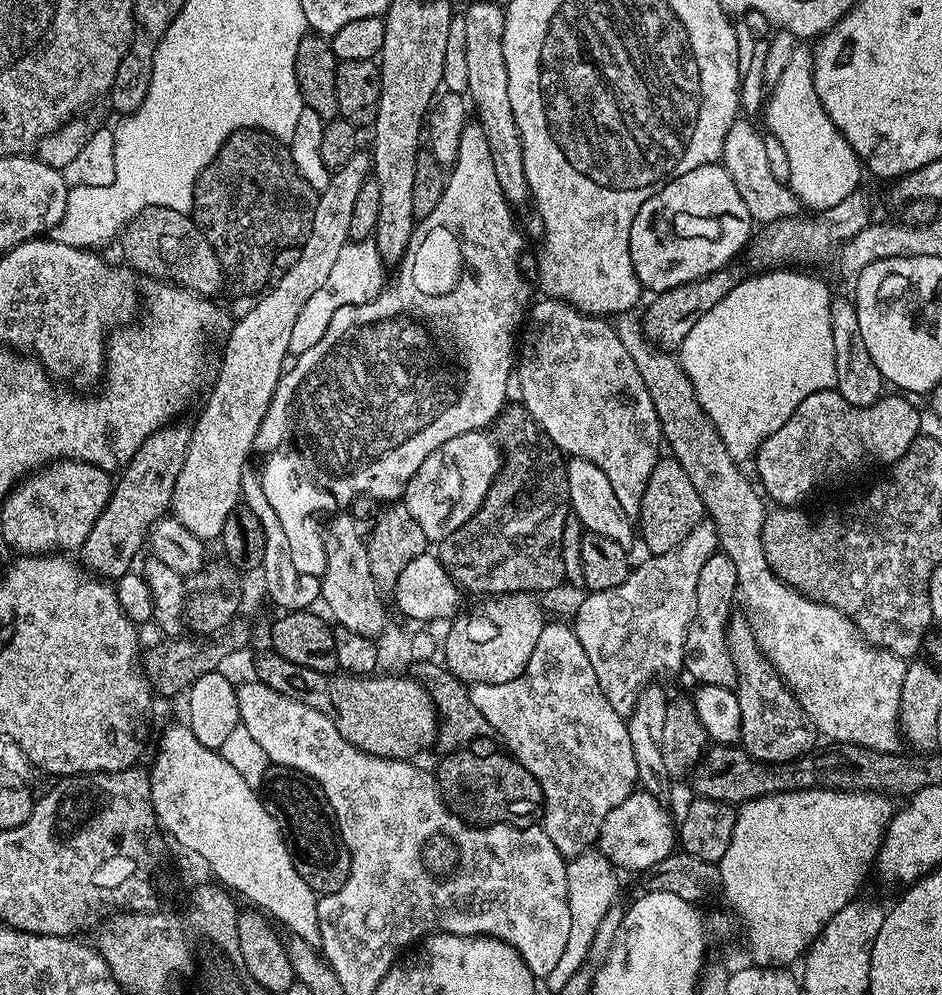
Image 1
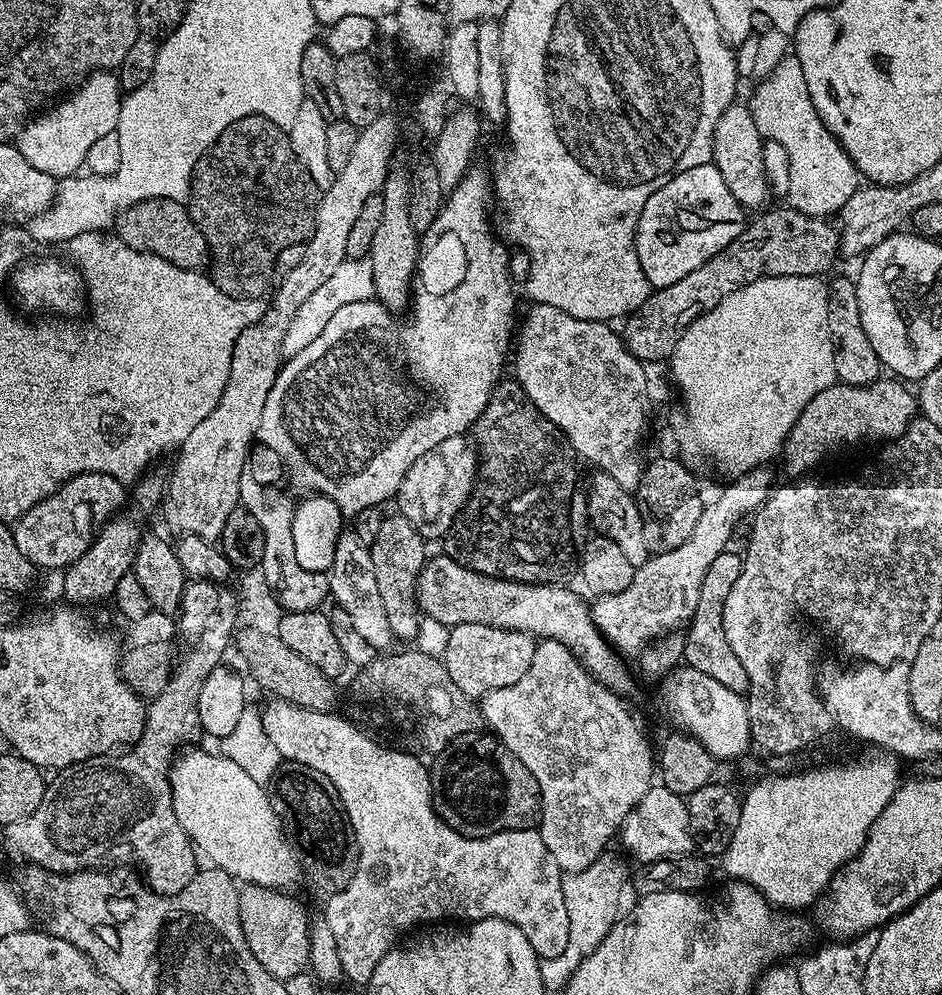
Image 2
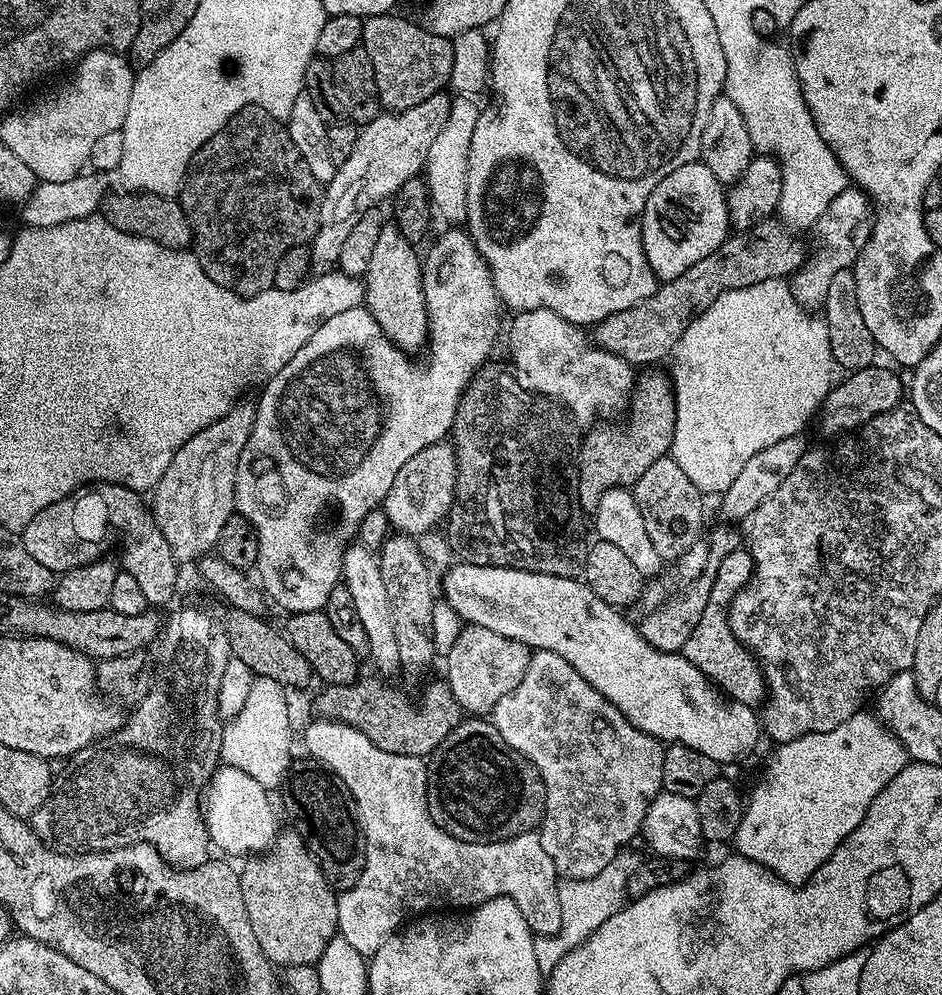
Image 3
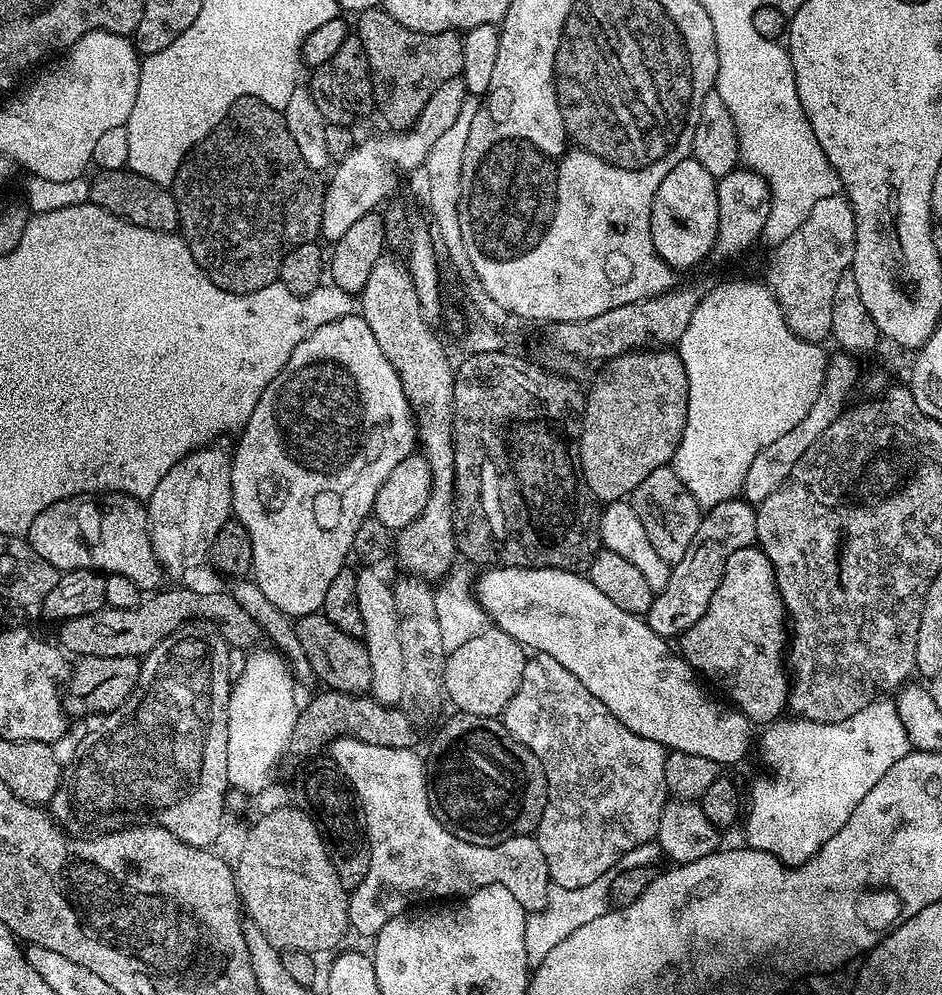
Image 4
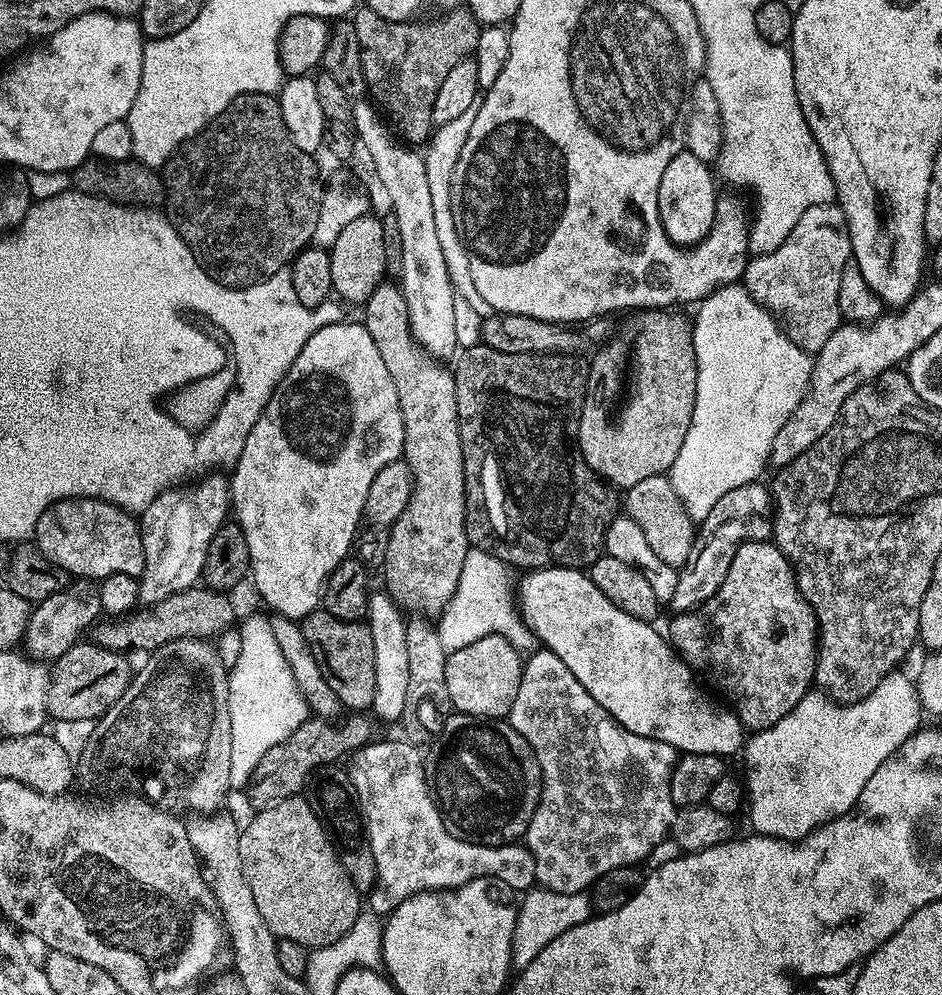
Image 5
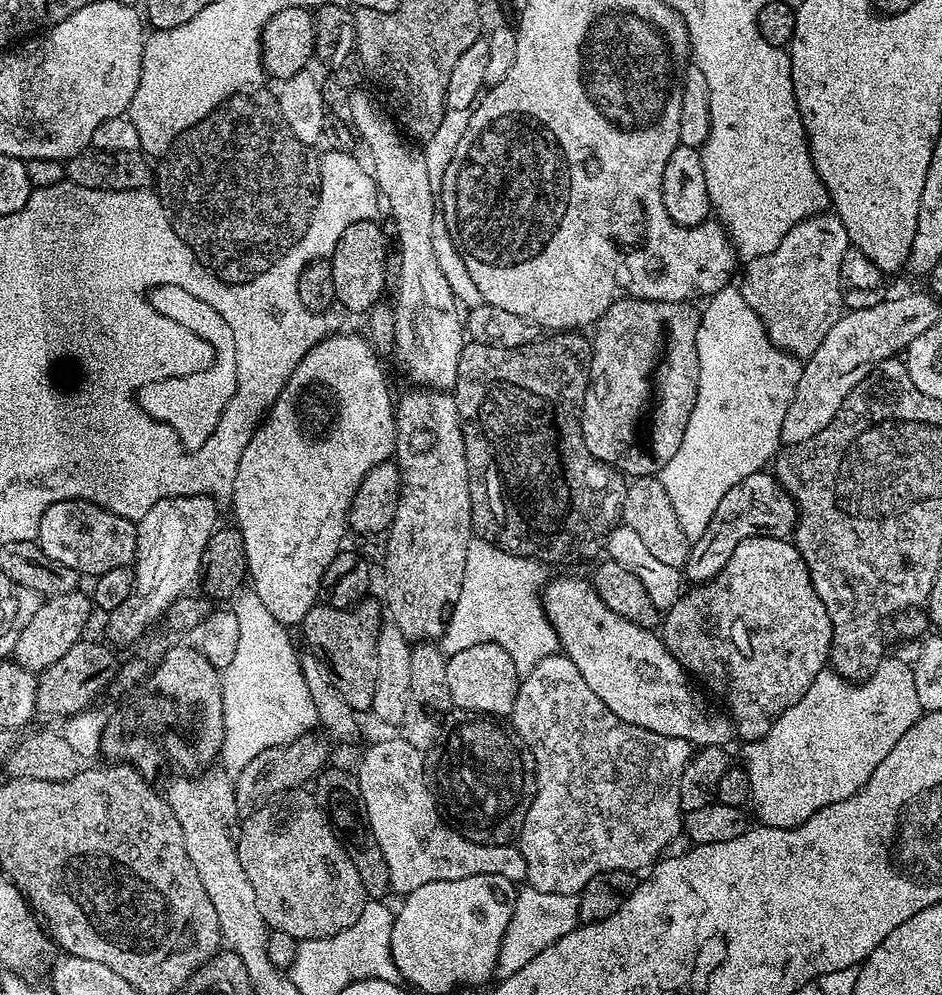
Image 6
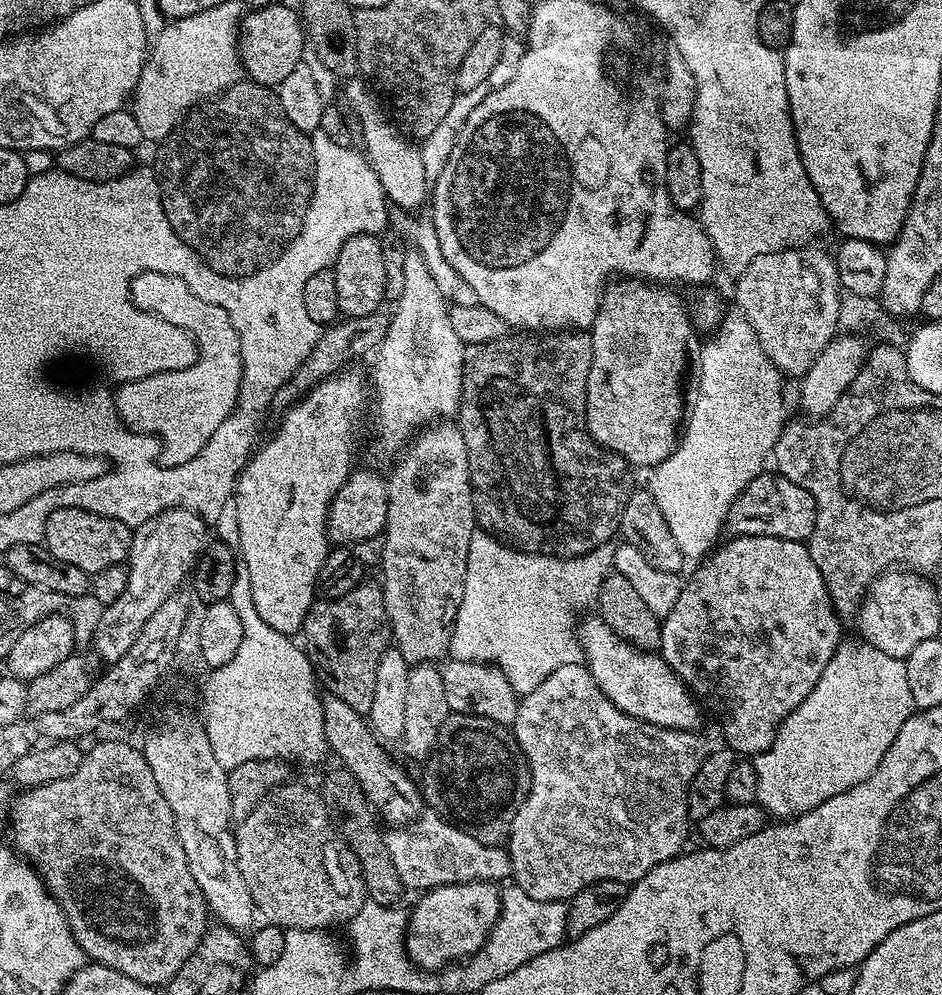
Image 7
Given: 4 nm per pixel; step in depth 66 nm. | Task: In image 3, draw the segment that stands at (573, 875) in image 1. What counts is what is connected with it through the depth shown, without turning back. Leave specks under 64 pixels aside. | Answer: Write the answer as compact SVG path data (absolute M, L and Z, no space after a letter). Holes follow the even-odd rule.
M625 850L610 858L606 870L594 874L594 878L585 880L564 878L559 881L562 926L555 936L536 936L536 957L541 970L551 970L567 952L577 948L587 936L594 934L594 930L598 930L598 926L602 926L606 918L614 918L614 914L618 914L618 910L624 907L629 899L630 874L634 874L634 870L638 870L642 862L642 856L632 851Z

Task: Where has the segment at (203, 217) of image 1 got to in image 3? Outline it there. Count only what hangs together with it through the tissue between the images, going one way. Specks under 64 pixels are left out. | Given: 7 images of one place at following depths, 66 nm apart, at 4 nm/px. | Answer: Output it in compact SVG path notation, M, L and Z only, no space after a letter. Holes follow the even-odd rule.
M254 107L238 110L238 114L231 116L222 126L222 130L218 130L218 134L214 134L214 138L210 138L195 152L188 167L188 173L184 175L184 183L181 184L178 193L182 210L190 222L192 244L198 262L204 267L206 274L215 284L230 290L235 296L243 297L257 296L259 292L264 292L267 288L273 287L278 258L282 258L282 254L286 254L286 250L290 250L294 246L307 245L316 236L316 231L320 225L323 197L324 188L320 180L314 178L314 174L310 174L310 166L306 166L306 162L298 154L298 146L294 146L294 138L290 138L287 123L282 120L275 120L266 110Z

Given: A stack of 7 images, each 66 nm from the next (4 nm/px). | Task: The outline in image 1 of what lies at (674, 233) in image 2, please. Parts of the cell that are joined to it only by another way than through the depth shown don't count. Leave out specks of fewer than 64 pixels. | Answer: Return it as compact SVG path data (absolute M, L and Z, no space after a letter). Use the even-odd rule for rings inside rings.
M723 163L707 164L671 177L658 194L642 202L642 210L630 226L630 262L634 262L641 289L659 294L727 269L728 263L745 251L753 235L750 210L746 210L734 178Z

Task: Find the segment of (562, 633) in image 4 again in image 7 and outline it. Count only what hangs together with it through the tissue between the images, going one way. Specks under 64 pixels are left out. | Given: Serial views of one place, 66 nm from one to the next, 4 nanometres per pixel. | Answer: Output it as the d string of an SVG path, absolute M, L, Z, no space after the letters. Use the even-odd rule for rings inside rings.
M592 614L585 624L579 625L578 636L582 641L582 656L588 671L602 694L606 694L606 698L614 702L618 710L663 728L695 732L701 727L701 705L687 686L672 673L663 656L656 652L644 652L626 643L622 637L614 634L614 630L610 630L610 626L606 626L598 614Z

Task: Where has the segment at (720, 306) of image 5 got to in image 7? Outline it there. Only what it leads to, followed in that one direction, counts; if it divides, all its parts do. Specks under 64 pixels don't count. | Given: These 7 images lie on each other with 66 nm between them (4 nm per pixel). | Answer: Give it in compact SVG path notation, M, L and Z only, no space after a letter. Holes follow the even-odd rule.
M742 314L735 315L725 315L720 327L703 341L698 353L700 392L696 395L696 402L686 417L676 449L670 458L657 464L650 472L650 491L654 502L658 502L658 510L662 510L666 526L670 526L670 534L674 534L678 550L682 550L688 562L699 561L713 551L714 545L721 539L720 531L725 531L728 511L732 509L740 491L765 471L767 464L764 463L769 463L772 448L786 423L785 377L762 350L747 318Z

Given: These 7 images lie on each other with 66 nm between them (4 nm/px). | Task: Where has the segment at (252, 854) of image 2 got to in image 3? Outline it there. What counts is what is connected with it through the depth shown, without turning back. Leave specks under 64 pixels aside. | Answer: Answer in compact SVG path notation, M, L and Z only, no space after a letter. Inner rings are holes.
M217 767L212 779L206 785L206 795L202 800L202 819L208 828L208 839L224 852L240 856L243 852L260 854L271 849L277 835L276 816L272 813L269 793L250 774L237 768Z

